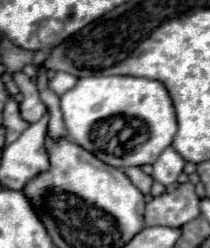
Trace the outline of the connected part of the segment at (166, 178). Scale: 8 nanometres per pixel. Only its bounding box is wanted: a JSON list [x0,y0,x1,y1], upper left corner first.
[153,147,185,185]

